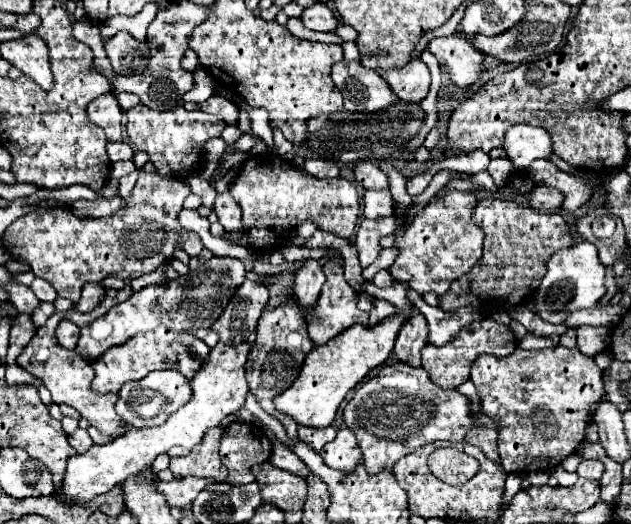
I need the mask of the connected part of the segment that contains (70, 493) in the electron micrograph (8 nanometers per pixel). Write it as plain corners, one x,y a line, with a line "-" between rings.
218,342
214,348
210,348
206,362
200,366
200,370
192,378
194,396
188,404
176,410
168,418
168,422
164,422
162,426
130,428
124,436
112,440
110,444
104,444
104,446
94,444
88,452
72,456
68,460
66,474
62,478
62,486
54,492
54,496
64,502
74,500
74,504
86,504
92,498
110,492
118,482
126,480
128,476
138,474
142,468
150,466
158,454
168,452
172,446
194,448
202,440
208,428
218,426
222,418
226,418
228,414
244,406
244,400
248,394
248,382
244,374
246,374
246,362
248,362
250,350
252,346
248,342
240,342
236,346
228,342

